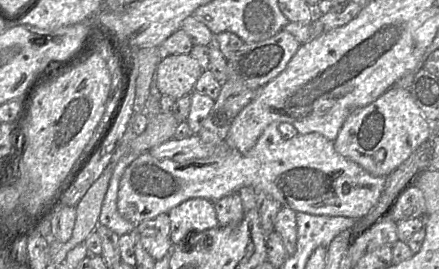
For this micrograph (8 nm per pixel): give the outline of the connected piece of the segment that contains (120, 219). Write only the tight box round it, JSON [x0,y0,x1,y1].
[99,154,140,236]

